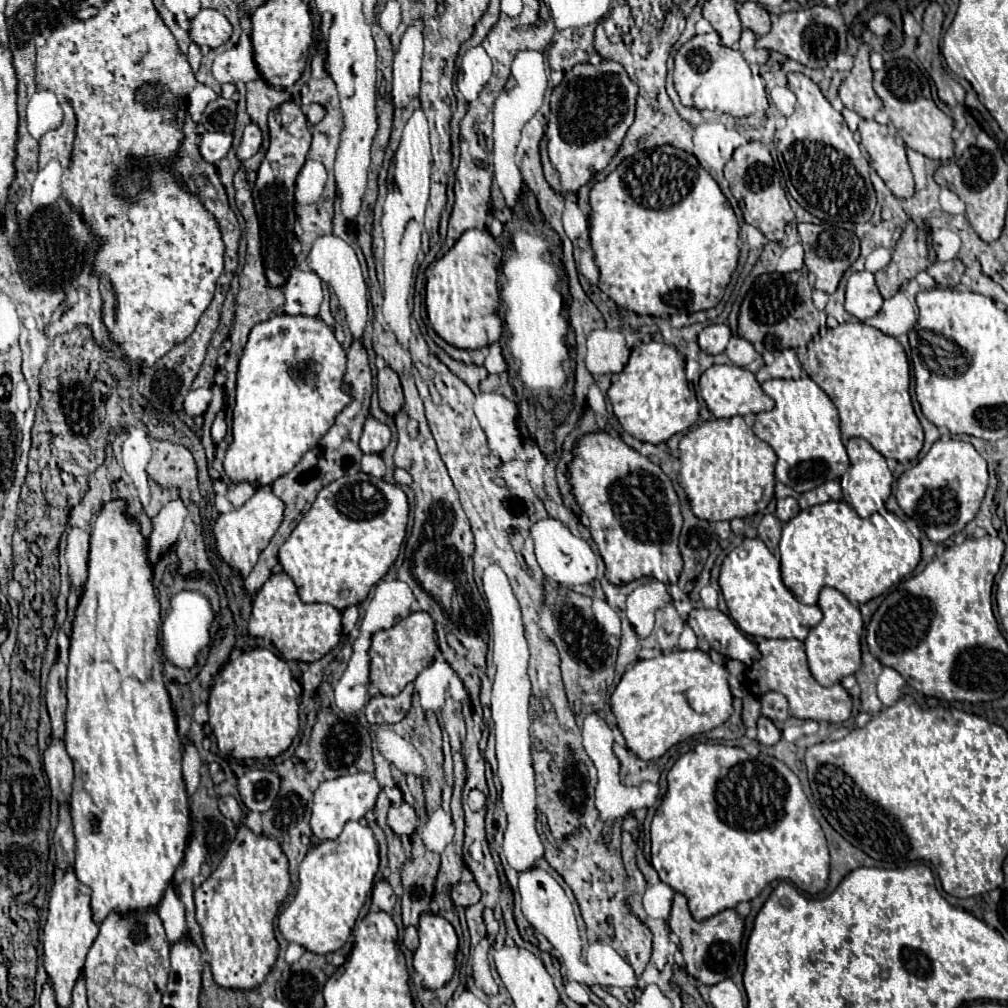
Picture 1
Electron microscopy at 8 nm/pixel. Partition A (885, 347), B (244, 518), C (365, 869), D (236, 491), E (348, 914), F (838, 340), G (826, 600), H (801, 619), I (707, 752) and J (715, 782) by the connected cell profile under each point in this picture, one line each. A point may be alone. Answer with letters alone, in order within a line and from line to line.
A F
B
C E
D
G
H
I J

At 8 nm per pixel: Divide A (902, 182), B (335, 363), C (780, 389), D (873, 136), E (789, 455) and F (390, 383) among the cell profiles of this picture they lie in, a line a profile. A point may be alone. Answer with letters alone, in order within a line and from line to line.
A D
B
C E
F

